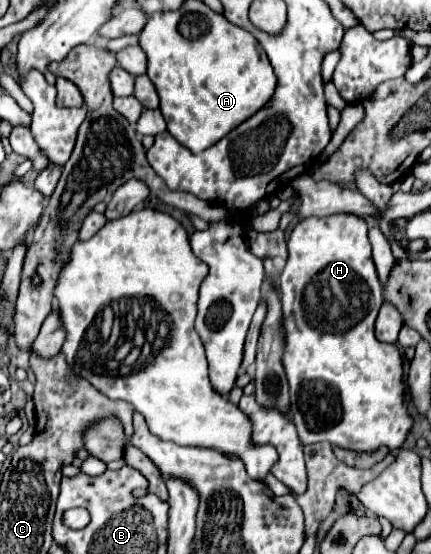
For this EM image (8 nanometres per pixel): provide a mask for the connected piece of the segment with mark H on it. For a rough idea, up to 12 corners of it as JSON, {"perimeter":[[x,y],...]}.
{"perimeter":[[300,220],[280,274],[302,444],[414,424],[368,226]]}

